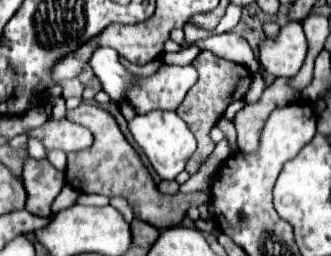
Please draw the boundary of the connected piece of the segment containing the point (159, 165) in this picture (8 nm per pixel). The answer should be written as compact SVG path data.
M150 111L146 115L136 115L130 123L130 133L134 135L136 143L144 149L146 157L150 159L154 171L160 179L172 181L180 171L184 171L186 161L196 151L196 139L188 125L176 115L176 111Z

